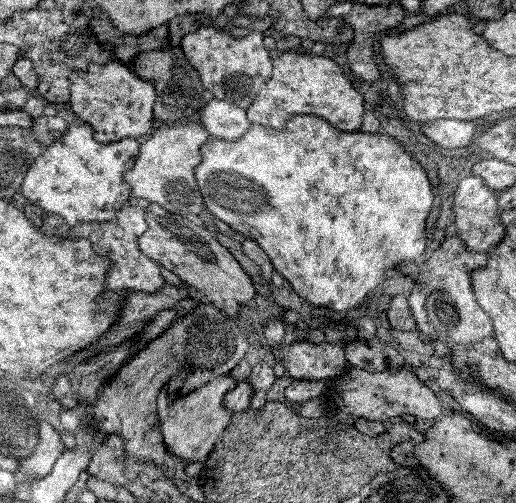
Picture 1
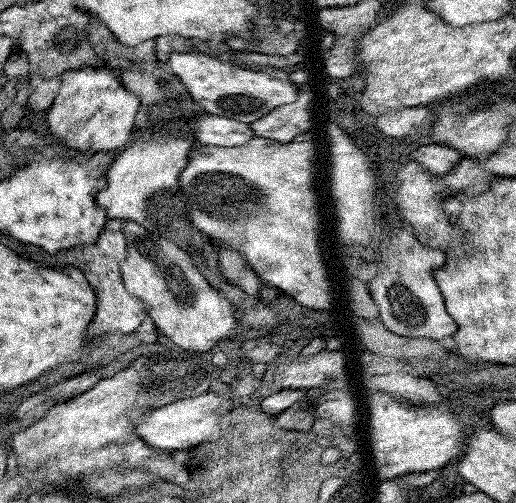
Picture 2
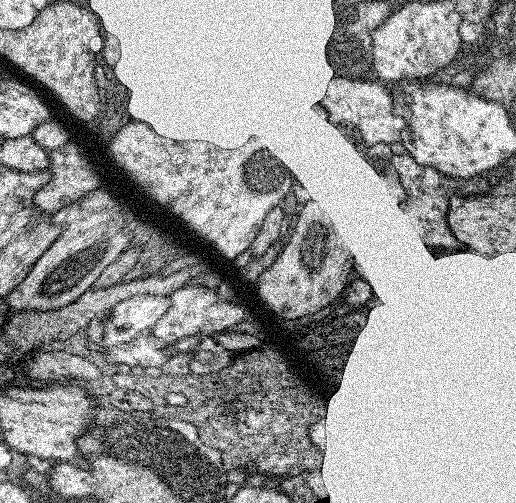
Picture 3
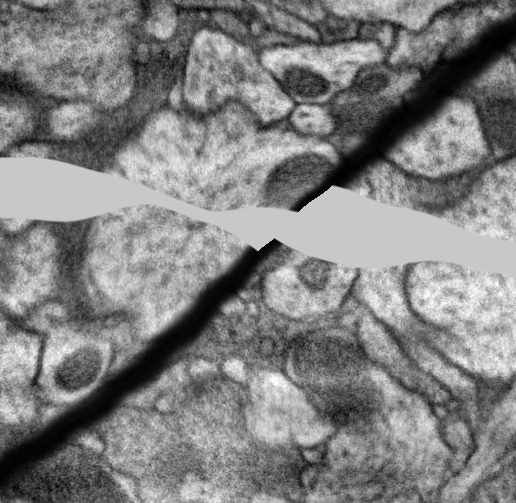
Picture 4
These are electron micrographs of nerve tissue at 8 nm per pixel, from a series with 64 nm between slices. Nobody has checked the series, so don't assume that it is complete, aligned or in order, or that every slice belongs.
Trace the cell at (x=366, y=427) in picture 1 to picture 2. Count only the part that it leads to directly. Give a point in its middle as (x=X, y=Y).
(x=323, y=428)

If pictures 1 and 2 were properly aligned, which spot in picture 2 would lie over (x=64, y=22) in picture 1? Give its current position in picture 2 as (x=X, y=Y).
(x=63, y=16)

